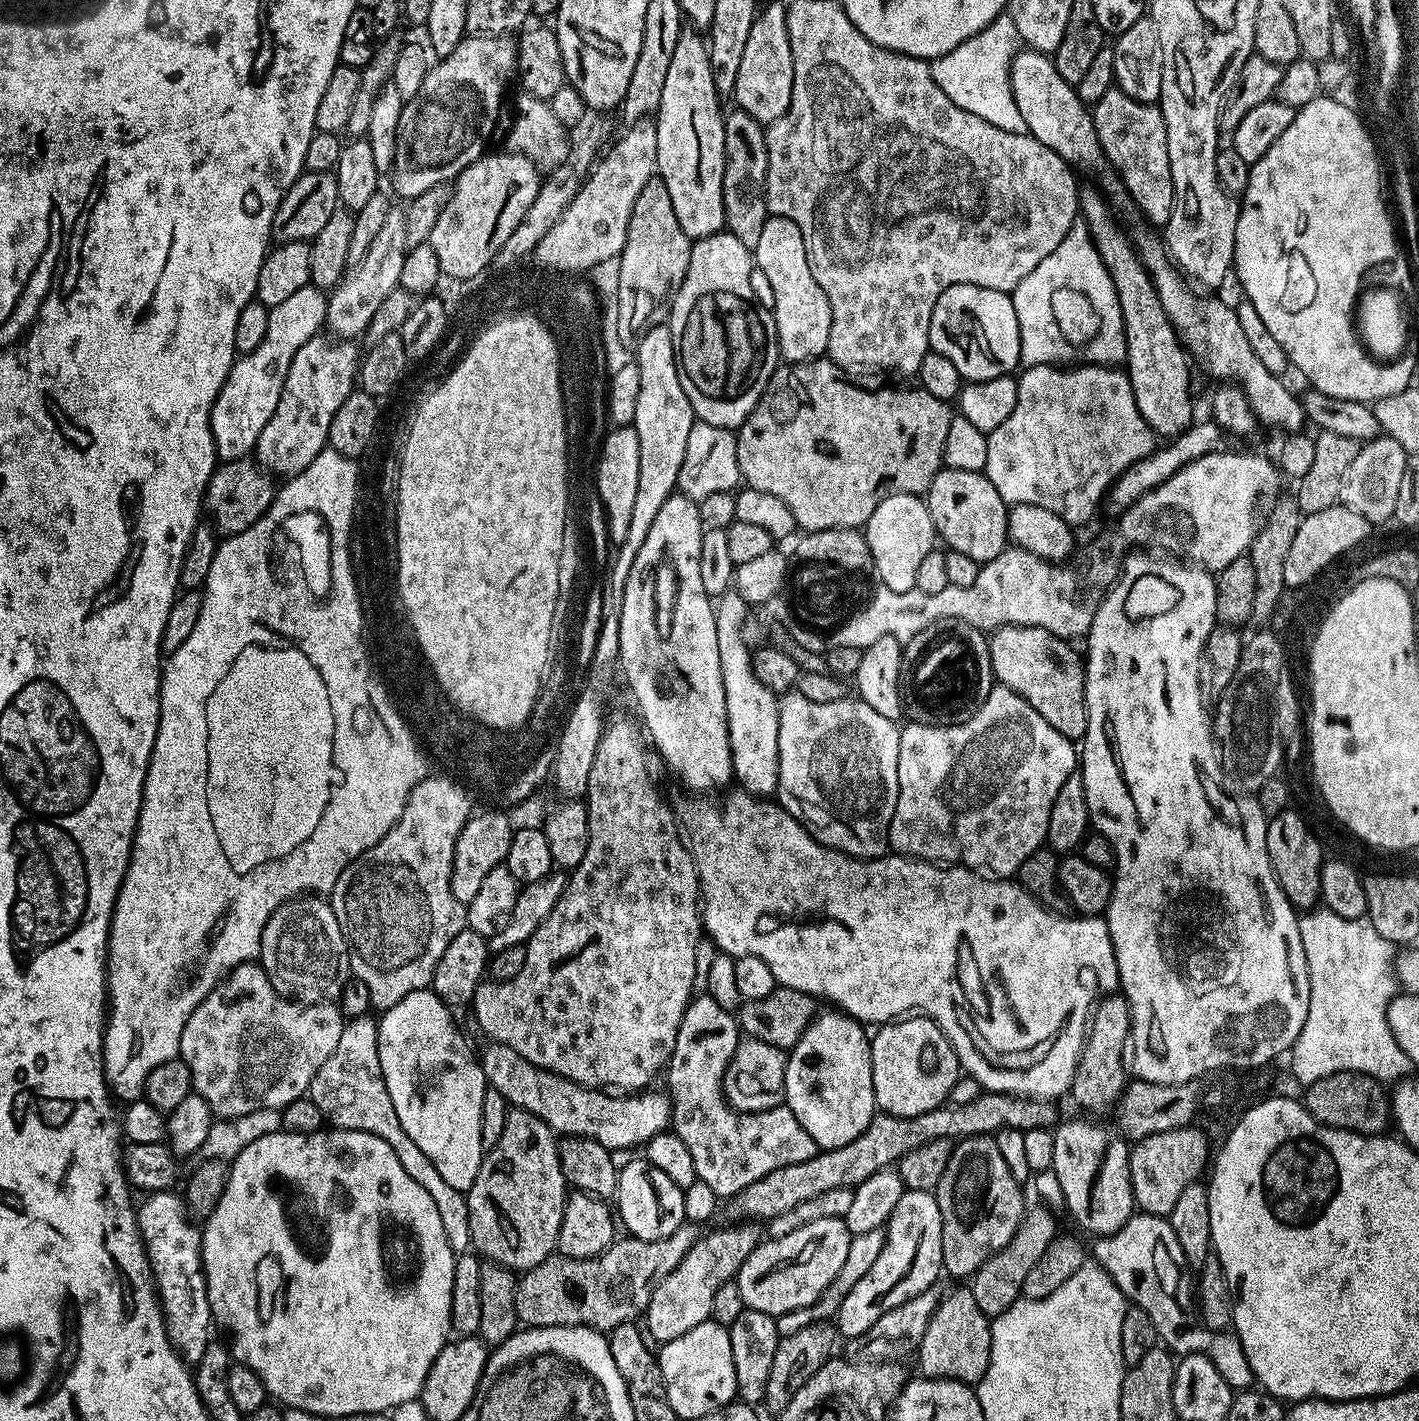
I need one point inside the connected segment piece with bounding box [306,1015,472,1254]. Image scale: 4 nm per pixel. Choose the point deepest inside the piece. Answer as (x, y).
(349, 1088)

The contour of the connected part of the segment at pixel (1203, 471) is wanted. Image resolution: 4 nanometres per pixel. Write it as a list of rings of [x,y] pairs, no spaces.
[[[1229,450],[1190,462],[1185,468],[1178,470],[1174,478],[1166,478],[1162,486],[1150,490],[1142,498],[1135,500],[1125,512],[1119,513],[1121,538],[1128,544],[1136,544],[1132,546],[1147,546],[1152,550],[1165,548],[1168,551],[1165,553],[1181,561],[1191,562],[1213,574],[1221,572],[1234,559],[1245,555],[1252,545],[1258,527],[1256,503],[1260,496],[1274,491],[1282,483],[1277,465],[1269,457],[1268,460],[1264,456],[1255,456],[1252,452]]]

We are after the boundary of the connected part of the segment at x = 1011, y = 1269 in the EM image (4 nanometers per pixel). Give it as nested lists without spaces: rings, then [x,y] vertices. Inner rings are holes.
[[[1029,1207],[1025,1211],[1018,1230],[1014,1230],[1014,1238],[1010,1238],[1010,1242],[1006,1242],[1006,1246],[995,1252],[971,1277],[970,1287],[974,1302],[978,1302],[978,1310],[982,1310],[982,1314],[990,1318],[1001,1316],[1015,1300],[1021,1299],[1022,1282],[1026,1282],[1026,1274],[1030,1274],[1030,1270],[1038,1266],[1038,1258],[1046,1254],[1046,1246],[1050,1246],[1050,1242],[1058,1235],[1057,1213],[1051,1207],[1039,1207]]]

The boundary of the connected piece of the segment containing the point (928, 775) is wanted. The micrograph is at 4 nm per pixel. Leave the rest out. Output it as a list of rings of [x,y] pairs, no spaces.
[[[1001,683],[992,687],[986,702],[982,702],[980,709],[966,722],[950,726],[915,722],[908,722],[905,725],[900,728],[898,746],[898,802],[894,806],[894,818],[888,827],[888,843],[891,851],[918,860],[938,861],[944,866],[963,866],[973,870],[983,870],[996,878],[1015,877],[1020,871],[1022,862],[1026,862],[1026,858],[1047,841],[1050,810],[1054,806],[1054,798],[1058,798],[1058,790],[1062,790],[1066,778],[1070,778],[1070,774],[1078,768],[1077,745],[1062,734],[1058,734],[1058,730],[1054,730],[1054,726],[1050,726],[1050,722],[1046,722],[1046,718],[1042,718],[1042,714],[1038,714],[1038,710],[1034,710],[1030,702],[1026,702],[1026,698],[1022,698]]]

